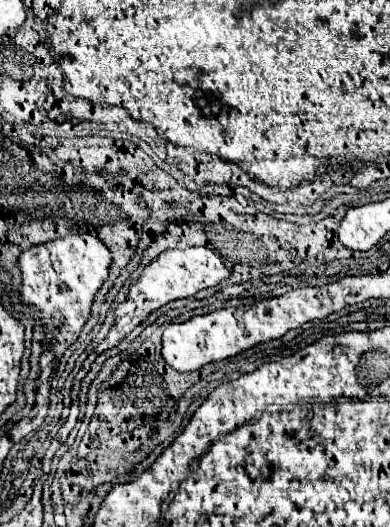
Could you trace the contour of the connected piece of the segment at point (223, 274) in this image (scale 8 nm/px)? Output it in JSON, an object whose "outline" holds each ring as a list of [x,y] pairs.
{"outline":[[[188,247],[188,249],[172,249],[172,251],[164,251],[158,259],[154,259],[142,273],[142,277],[136,281],[136,285],[130,287],[130,293],[128,293],[128,299],[116,309],[116,325],[110,329],[108,337],[100,343],[100,347],[88,356],[88,359],[83,362],[81,370],[75,375],[72,389],[70,391],[71,405],[69,408],[69,416],[66,422],[63,424],[59,431],[59,435],[67,434],[67,438],[70,432],[78,422],[79,416],[79,392],[82,379],[90,371],[90,365],[92,361],[108,351],[108,349],[114,349],[118,347],[126,337],[128,333],[140,325],[150,313],[154,313],[156,309],[160,309],[162,305],[170,303],[170,301],[176,301],[176,299],[186,299],[186,297],[192,297],[194,293],[206,289],[206,287],[214,287],[218,285],[220,281],[228,279],[230,277],[230,269],[222,263],[222,259],[208,247]]]}

